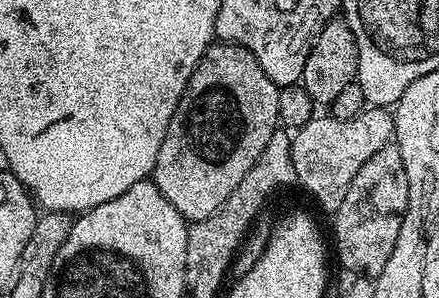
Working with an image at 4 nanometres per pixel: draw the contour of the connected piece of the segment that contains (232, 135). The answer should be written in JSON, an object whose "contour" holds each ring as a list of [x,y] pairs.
{"contour":[[[211,44],[206,49],[184,88],[184,96],[180,96],[180,104],[168,124],[168,132],[164,132],[164,144],[160,144],[152,175],[156,188],[164,192],[164,200],[168,200],[168,204],[172,204],[187,223],[202,221],[217,212],[240,180],[260,160],[261,153],[280,126],[279,89],[276,83],[268,80],[256,58],[242,46]]]}

